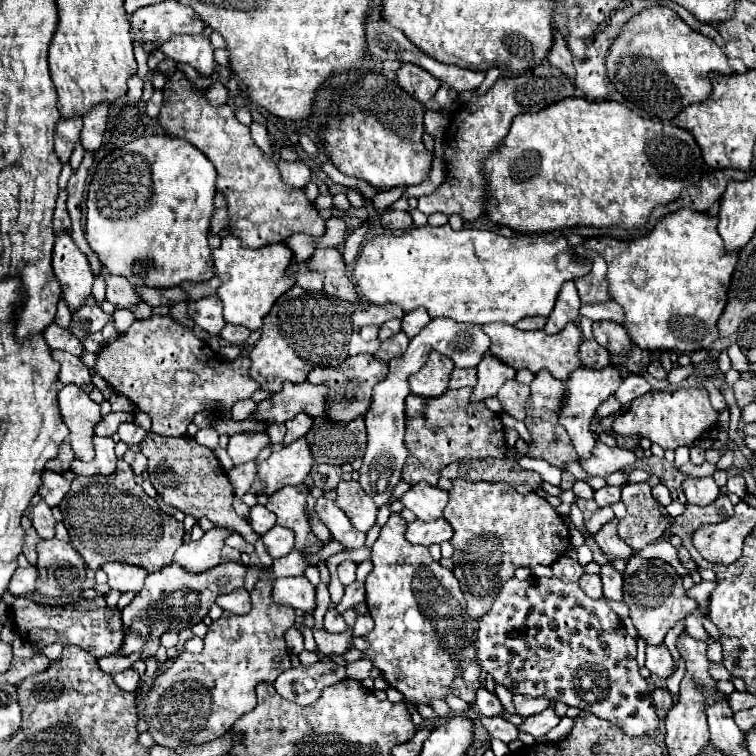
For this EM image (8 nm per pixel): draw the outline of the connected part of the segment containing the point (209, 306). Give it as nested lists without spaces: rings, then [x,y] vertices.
[[[206,296],[202,300],[188,302],[188,314],[196,326],[214,336],[218,336],[226,324],[222,318],[222,304],[216,296]]]

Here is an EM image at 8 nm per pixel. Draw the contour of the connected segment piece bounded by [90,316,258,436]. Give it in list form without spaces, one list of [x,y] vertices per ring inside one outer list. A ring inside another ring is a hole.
[[[150,316],[150,318],[146,318],[146,320],[134,320],[134,324],[128,328],[128,332],[120,334],[114,342],[106,344],[106,346],[96,354],[96,364],[94,364],[94,368],[92,368],[90,372],[92,372],[94,376],[104,378],[118,394],[130,398],[140,410],[148,412],[150,418],[152,418],[152,432],[154,432],[154,434],[160,434],[160,436],[186,436],[186,428],[188,428],[188,424],[192,422],[192,418],[194,418],[194,414],[196,414],[198,410],[218,410],[220,406],[232,408],[234,402],[252,396],[252,392],[258,388],[258,384],[248,376],[248,368],[250,368],[250,358],[248,358],[248,356],[238,356],[234,362],[222,362],[210,346],[206,346],[202,340],[198,340],[198,338],[194,336],[194,332],[192,332],[190,328],[180,326],[180,324],[178,324],[176,320],[172,320],[170,316]]]

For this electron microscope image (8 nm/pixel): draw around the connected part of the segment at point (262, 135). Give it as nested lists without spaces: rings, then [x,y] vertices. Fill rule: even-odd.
[[[252,122],[252,124],[250,124],[250,130],[252,130],[252,140],[254,140],[268,156],[272,156],[272,148],[270,148],[270,142],[268,142],[268,130],[266,130],[266,126],[260,124],[260,122]]]

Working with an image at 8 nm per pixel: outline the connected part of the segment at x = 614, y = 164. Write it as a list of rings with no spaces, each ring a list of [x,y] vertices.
[[[576,96],[550,104],[536,114],[514,118],[502,146],[484,162],[490,184],[488,218],[524,234],[562,232],[580,226],[640,230],[656,206],[678,200],[686,188],[702,180],[708,168],[698,142],[688,130],[676,128],[672,122],[642,118],[620,102],[590,102]]]

